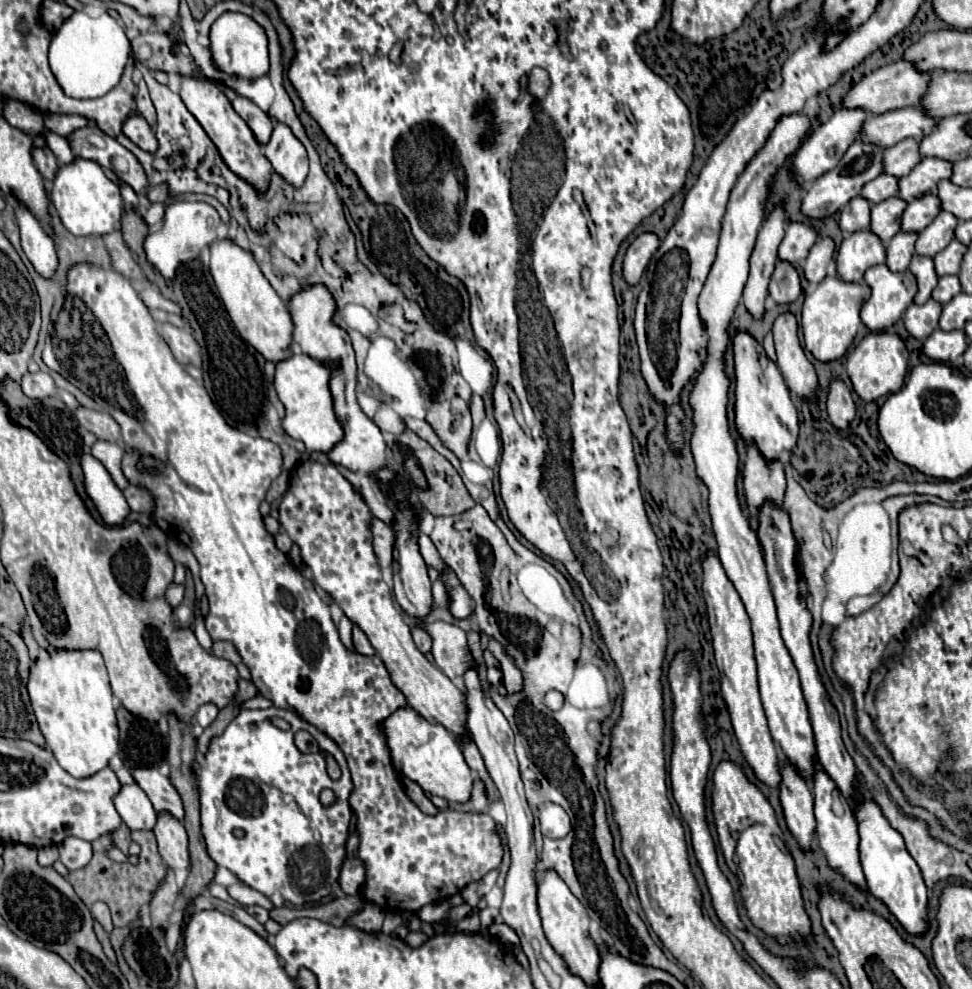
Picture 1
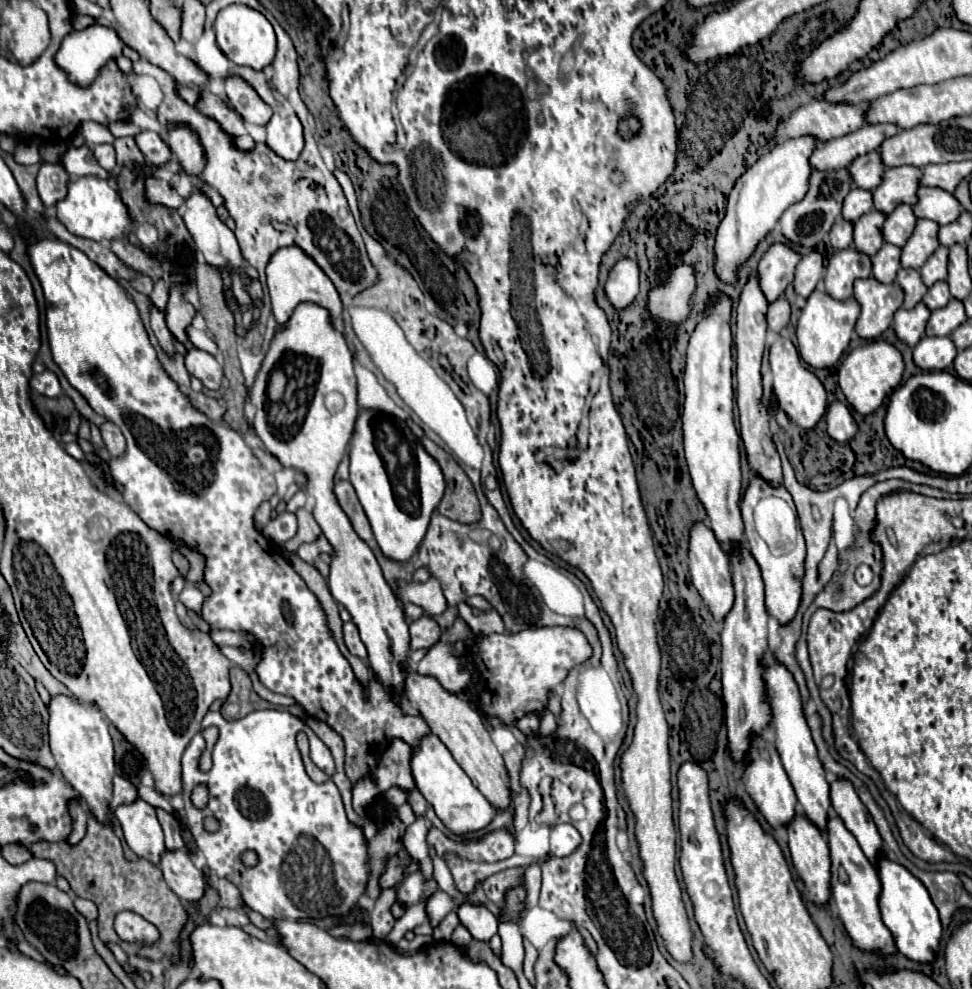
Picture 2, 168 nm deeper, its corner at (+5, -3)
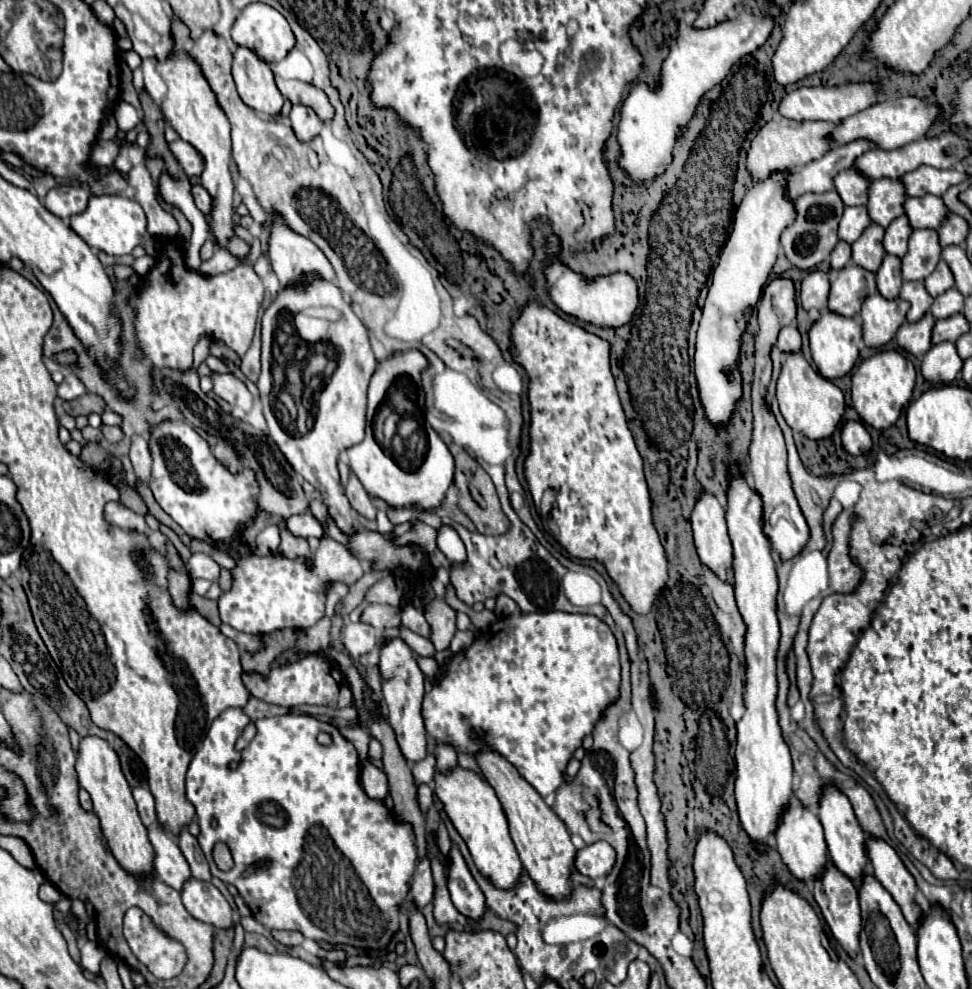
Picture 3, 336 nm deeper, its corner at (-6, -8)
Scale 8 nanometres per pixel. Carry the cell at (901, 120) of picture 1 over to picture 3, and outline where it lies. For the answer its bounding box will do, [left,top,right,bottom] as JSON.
[785,141,873,199]

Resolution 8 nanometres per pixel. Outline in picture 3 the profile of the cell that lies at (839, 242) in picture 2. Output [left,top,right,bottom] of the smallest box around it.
[831,241,851,271]

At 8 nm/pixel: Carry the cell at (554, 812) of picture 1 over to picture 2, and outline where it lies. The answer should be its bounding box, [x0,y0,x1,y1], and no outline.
[550,824,580,856]

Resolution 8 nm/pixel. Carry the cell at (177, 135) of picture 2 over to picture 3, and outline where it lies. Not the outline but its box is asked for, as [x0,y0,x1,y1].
[153,15,235,243]

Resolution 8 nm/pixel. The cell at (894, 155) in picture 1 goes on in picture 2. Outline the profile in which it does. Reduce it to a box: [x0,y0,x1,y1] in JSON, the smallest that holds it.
[850,150,886,190]

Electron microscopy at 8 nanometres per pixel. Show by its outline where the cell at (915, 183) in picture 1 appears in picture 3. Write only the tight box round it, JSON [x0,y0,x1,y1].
[867,179,905,227]

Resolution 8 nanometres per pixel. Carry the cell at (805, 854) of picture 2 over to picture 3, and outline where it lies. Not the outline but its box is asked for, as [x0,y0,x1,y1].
[815,865,861,959]

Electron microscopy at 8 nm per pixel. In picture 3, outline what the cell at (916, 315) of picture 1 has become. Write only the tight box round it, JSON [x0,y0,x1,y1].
[895,313,935,357]

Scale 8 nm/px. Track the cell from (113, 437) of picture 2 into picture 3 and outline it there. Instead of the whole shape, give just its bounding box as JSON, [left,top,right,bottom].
[129,437,151,485]

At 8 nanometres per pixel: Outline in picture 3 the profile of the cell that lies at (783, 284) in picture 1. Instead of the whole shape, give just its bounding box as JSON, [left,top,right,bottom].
[777,325,801,353]

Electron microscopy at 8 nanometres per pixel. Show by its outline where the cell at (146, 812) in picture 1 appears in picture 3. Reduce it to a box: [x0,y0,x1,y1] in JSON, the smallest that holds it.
[149,827,191,891]

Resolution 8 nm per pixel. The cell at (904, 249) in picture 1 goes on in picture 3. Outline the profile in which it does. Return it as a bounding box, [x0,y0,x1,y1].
[875,255,903,299]

